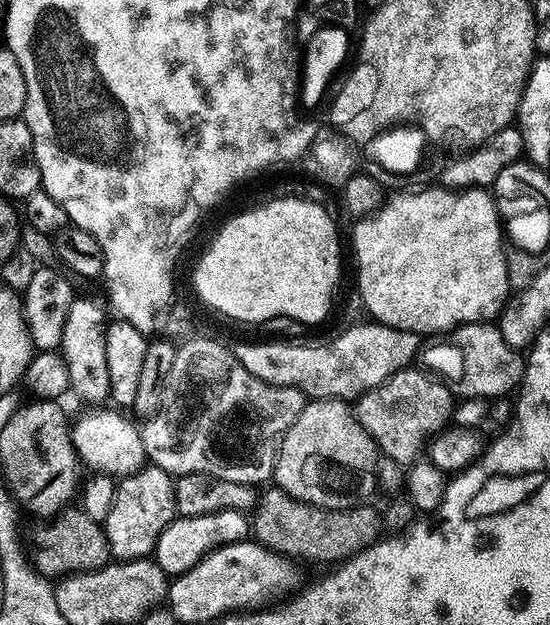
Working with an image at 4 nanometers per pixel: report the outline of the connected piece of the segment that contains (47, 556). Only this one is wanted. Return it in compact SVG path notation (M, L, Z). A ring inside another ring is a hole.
M67 506L55 516L36 522L26 532L26 551L41 576L63 578L74 572L93 572L109 563L108 539L101 524L79 506Z

